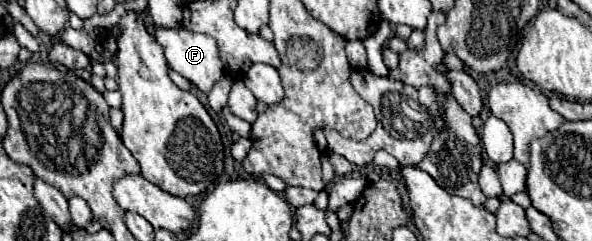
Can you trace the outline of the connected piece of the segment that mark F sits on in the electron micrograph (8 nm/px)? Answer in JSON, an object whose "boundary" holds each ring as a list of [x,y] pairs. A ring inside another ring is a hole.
{"boundary":[[[175,27],[175,29],[155,29],[155,39],[163,47],[169,67],[175,69],[185,79],[189,79],[199,91],[209,93],[213,85],[223,79],[223,63],[217,53],[217,43],[209,35],[191,33],[183,27]]]}

